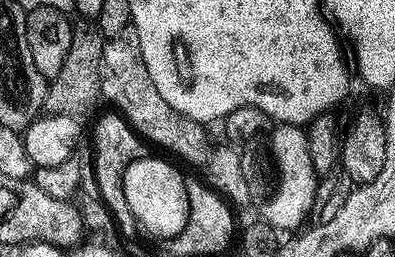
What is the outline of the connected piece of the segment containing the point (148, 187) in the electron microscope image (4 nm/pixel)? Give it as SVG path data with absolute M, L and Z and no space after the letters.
M141 157L138 161L130 160L125 166L125 174L121 180L123 195L127 199L128 206L131 207L131 214L137 220L138 226L144 232L146 229L151 236L157 237L156 239L179 235L179 231L187 227L189 214L187 177L172 165L174 164L172 160L161 157Z

